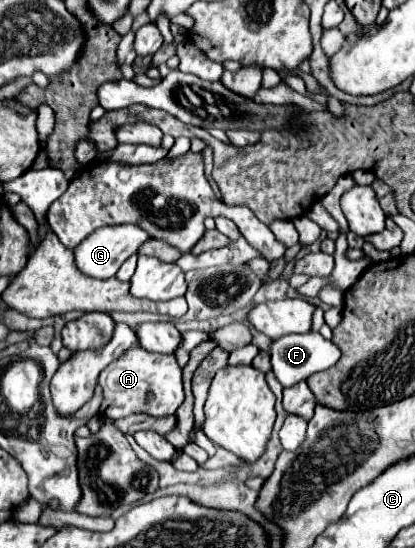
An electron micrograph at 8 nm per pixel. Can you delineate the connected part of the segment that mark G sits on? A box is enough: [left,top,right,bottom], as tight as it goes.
[75,225,149,279]

